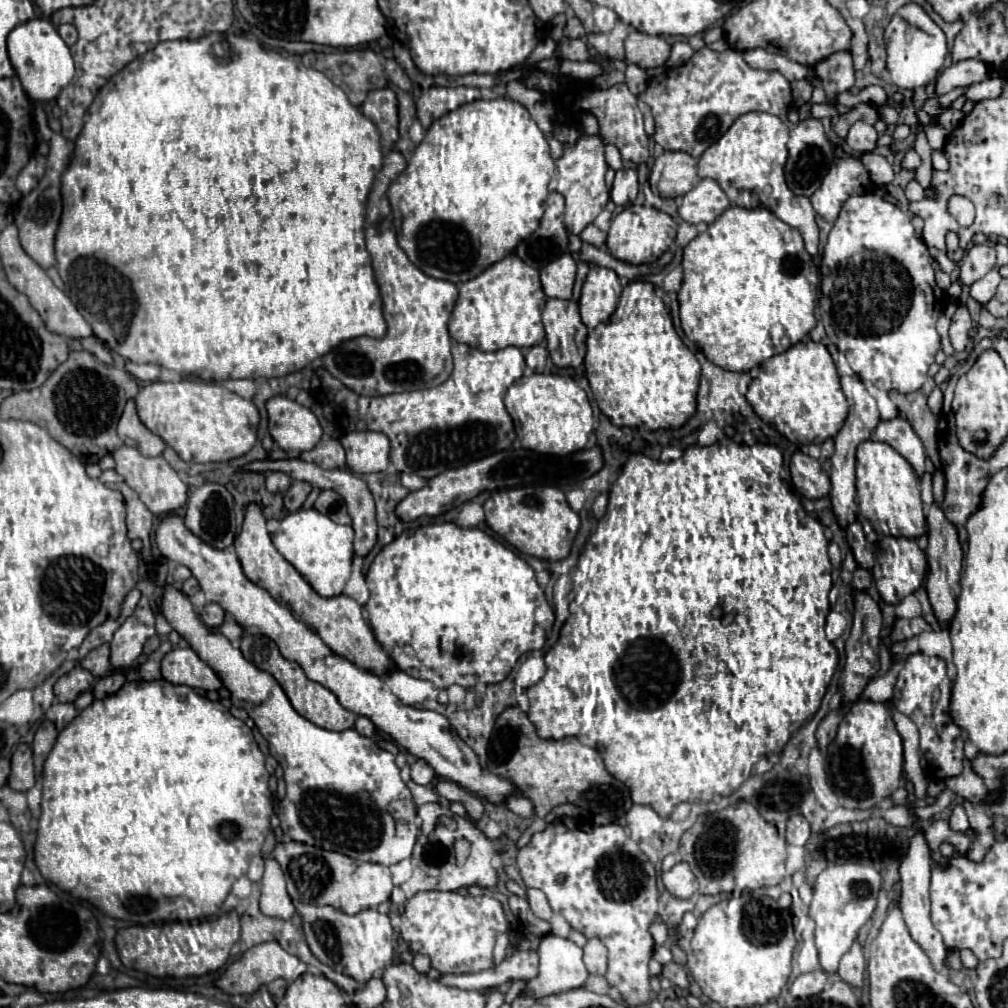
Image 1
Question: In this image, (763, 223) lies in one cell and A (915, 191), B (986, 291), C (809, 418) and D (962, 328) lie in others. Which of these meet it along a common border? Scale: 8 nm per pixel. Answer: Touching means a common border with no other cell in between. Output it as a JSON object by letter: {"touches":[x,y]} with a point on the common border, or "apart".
{"A":"apart","B":"apart","C":{"touches":[765,361]},"D":"apart"}

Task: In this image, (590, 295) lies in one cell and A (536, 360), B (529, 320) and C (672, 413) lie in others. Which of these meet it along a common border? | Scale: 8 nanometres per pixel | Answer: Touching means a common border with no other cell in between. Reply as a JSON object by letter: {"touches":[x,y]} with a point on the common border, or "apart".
{"A":"apart","B":"apart","C":{"touches":[613,311]}}

